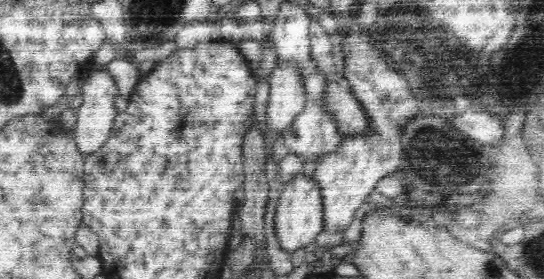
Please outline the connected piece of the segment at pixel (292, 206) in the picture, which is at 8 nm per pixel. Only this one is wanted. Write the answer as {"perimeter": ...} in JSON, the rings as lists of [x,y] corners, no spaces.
{"perimeter":[[[303,173],[284,185],[276,208],[274,218],[274,233],[280,247],[285,252],[295,252],[304,248],[324,230],[323,201],[319,185],[312,179],[304,177]]]}

